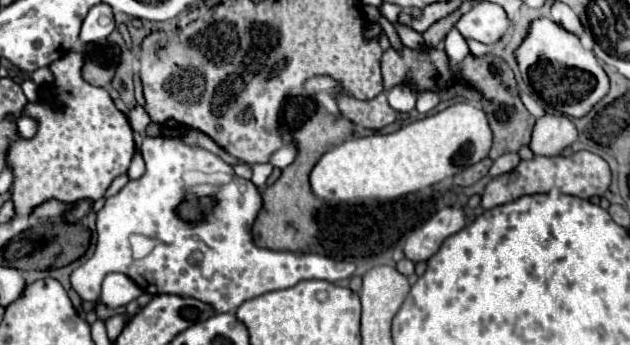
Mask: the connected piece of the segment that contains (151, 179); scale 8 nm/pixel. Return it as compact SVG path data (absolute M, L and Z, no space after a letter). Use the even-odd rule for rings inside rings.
M144 137L142 141L142 157L144 157L144 163L146 163L146 173L136 179L136 181L128 181L128 185L114 197L106 197L104 201L104 207L98 211L98 221L96 221L96 229L98 229L98 245L96 245L96 251L94 255L84 263L80 265L74 273L72 273L72 287L76 289L76 293L84 299L84 301L98 301L100 299L100 285L102 285L102 279L108 275L108 273L124 273L128 275L144 293L150 293L150 295L178 295L178 297L194 297L194 299L200 299L202 303L208 303L214 307L216 313L234 313L244 301L252 299L252 297L258 297L258 295L264 295L264 293L270 293L270 291L276 291L276 289L286 289L286 287L292 287L296 285L298 281L304 281L304 279L324 279L324 281L342 281L342 279L348 279L354 275L354 265L352 263L342 263L342 261L334 261L330 257L324 257L324 255L318 255L318 253L290 253L290 251L270 251L270 249L262 249L254 243L252 239L252 223L254 223L254 217L258 215L260 207L262 207L262 195L258 195L258 187L250 181L250 179L242 179L242 177L236 177L234 169L230 163L222 161L218 155L202 149L202 147L194 147L194 145L188 145L184 143L182 137ZM182 195L218 195L218 211L214 211L214 215L210 215L210 219L206 219L206 223L198 223L198 227L182 227L182 223L178 223L178 219L174 219L174 203L178 203L178 199L182 199ZM134 233L140 233L140 235L148 235L148 237L154 237L156 239L156 247L154 251L144 257L144 259L132 259L132 249L128 245L128 237L134 235Z

